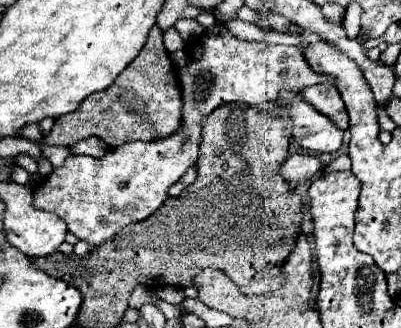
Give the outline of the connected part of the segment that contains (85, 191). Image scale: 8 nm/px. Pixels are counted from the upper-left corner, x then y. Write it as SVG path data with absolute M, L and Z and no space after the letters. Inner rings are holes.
M216 23L200 37L202 55L198 59L188 59L188 63L180 69L180 85L182 85L182 125L168 137L156 141L130 141L120 147L110 149L102 159L86 157L86 155L70 155L66 163L52 171L38 189L34 191L34 207L56 213L60 219L66 221L68 231L72 231L78 239L88 241L90 245L100 245L112 239L122 227L144 221L150 217L166 199L168 187L174 185L188 167L196 165L198 147L202 141L202 119L206 119L214 109L226 103L244 103L244 105L262 105L274 103L282 89L288 91L302 91L304 87L316 83L334 83L328 75L316 75L312 67L306 63L300 47L292 45L268 45L262 41L244 41L234 37L224 25ZM282 71L288 71L288 77L282 77Z

